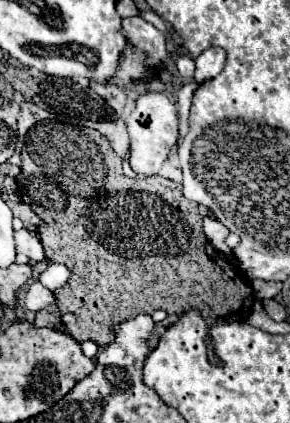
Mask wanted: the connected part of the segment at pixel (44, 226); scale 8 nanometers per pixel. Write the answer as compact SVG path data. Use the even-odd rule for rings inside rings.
M48 118L30 122L20 158L22 166L16 184L22 200L42 218L38 236L40 242L44 242L46 256L70 268L66 286L54 290L54 304L36 314L32 322L36 328L60 330L68 332L76 342L92 340L98 346L108 346L114 324L138 314L152 314L158 308L168 314L198 310L208 326L248 320L254 304L254 290L242 272L210 246L202 232L202 218L210 212L186 200L182 196L182 184L162 176L150 176L150 182L128 178L122 172L122 160L114 154L106 136L92 128L80 130ZM66 312L76 316L76 324L58 324L58 318Z

